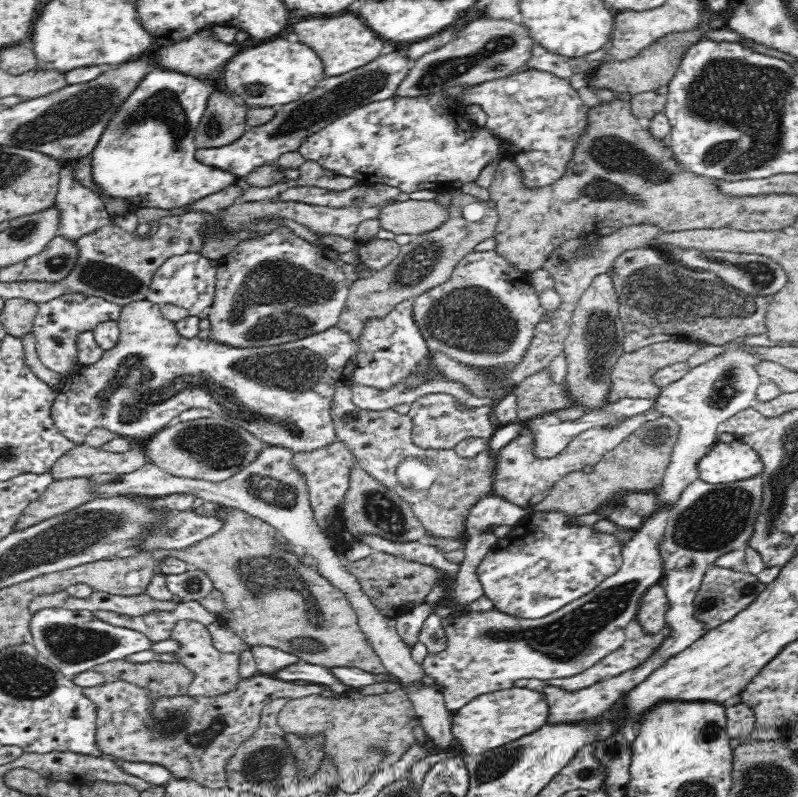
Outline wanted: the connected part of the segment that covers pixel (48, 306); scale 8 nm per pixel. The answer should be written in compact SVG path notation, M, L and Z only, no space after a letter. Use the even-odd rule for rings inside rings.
M82 293L63 294L54 300L39 303L32 334L40 361L55 373L70 377L74 374L74 368L79 364L78 349L76 349L78 334L94 330L100 322L117 321L121 310L122 307L114 302Z

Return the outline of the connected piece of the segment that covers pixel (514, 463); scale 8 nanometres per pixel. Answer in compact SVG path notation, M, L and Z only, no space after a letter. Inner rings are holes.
M654 410L646 413L627 417L624 422L620 422L614 428L595 427L574 436L569 442L569 446L562 450L555 458L540 459L534 455L534 441L529 433L520 433L515 439L499 450L499 458L496 462L496 473L493 476L493 494L509 500L516 506L529 509L540 502L553 484L564 478L566 474L582 471L586 466L595 467L604 454L608 454L621 444L621 442L639 430L642 425L649 421L658 419L658 414Z

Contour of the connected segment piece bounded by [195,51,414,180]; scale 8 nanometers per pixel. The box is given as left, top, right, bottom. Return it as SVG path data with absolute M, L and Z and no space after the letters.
M396 51L375 58L360 68L350 70L342 76L324 77L308 93L299 99L276 108L276 114L270 122L246 130L238 140L218 148L197 147L195 157L206 166L213 166L232 173L236 179L245 178L257 172L267 162L274 163L282 154L298 151L299 146L311 134L328 126L336 118L371 102L392 98L398 90L398 84L408 76L408 70L414 66L402 52Z

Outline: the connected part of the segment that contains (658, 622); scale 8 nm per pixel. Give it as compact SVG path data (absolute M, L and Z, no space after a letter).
M658 582L647 589L646 594L640 598L635 618L642 623L646 633L654 634L666 625L664 620L668 610L670 610L670 601L666 597L664 583Z

